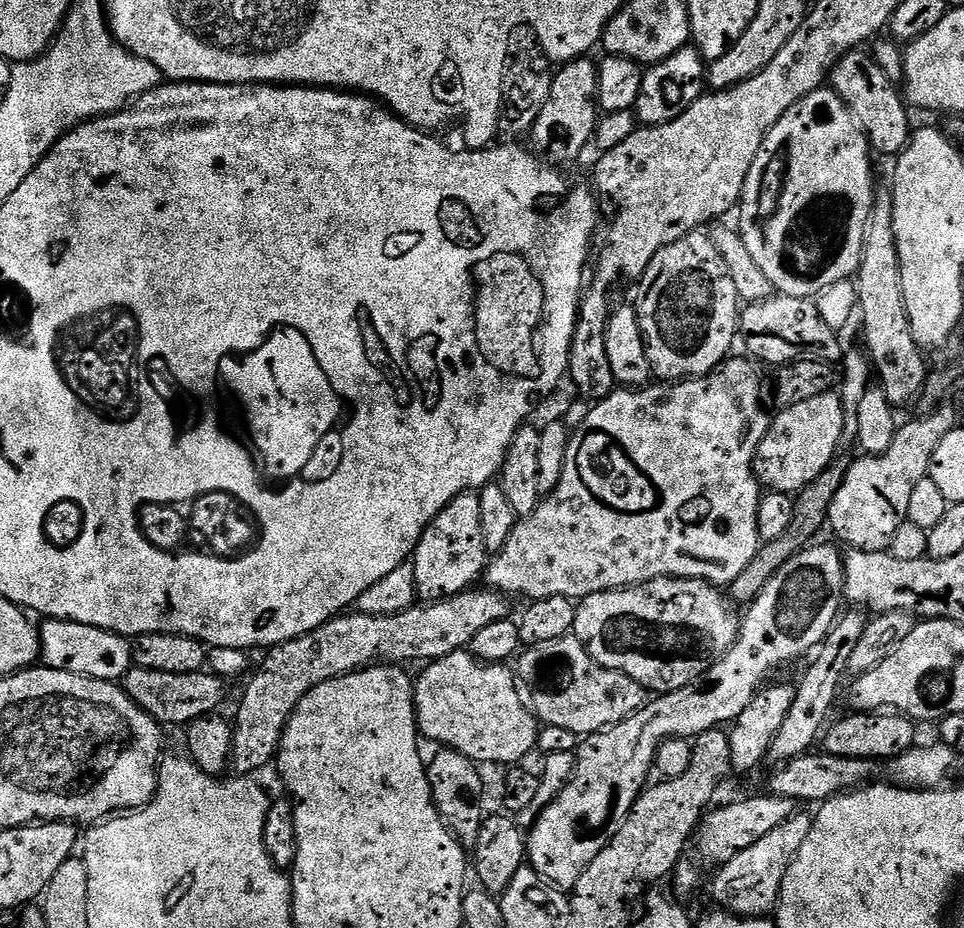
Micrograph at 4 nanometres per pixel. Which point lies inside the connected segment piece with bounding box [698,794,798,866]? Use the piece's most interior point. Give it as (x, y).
(723, 834)

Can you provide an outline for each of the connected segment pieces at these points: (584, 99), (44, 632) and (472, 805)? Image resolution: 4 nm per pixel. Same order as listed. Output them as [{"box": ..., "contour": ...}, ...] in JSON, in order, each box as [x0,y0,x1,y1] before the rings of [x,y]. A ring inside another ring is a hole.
[{"box":[530,58,602,166],"contour":[[[592,58],[571,60],[553,75],[550,94],[530,133],[530,139],[536,143],[535,151],[542,154],[547,163],[553,166],[568,164],[583,154],[587,144],[593,143],[596,125],[602,115],[598,107],[599,78],[597,61]]]},{"box":[38,618,133,682],"contour":[[[51,618],[45,619],[39,625],[38,631],[43,667],[113,682],[123,681],[128,669],[133,667],[132,644],[129,637],[120,636],[116,632],[107,632],[98,626],[86,626],[73,620]]]},{"box":[427,747,486,849],"contour":[[[441,747],[433,760],[427,761],[428,781],[436,808],[453,836],[464,845],[465,849],[475,849],[478,834],[486,819],[484,812],[484,780],[480,777],[481,769],[475,760],[466,758],[453,748]],[[480,771],[480,772],[479,772]]]}]

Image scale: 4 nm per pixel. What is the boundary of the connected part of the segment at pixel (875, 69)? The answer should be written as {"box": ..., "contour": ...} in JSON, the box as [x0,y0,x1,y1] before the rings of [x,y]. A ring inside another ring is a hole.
{"box":[830,51,914,158],"contour":[[[867,51],[850,52],[840,60],[832,69],[830,87],[846,102],[846,106],[868,136],[869,145],[875,151],[877,148],[878,151],[892,156],[891,158],[896,158],[908,147],[914,131],[914,125],[908,121],[909,105],[901,89],[887,80],[886,74]]]}

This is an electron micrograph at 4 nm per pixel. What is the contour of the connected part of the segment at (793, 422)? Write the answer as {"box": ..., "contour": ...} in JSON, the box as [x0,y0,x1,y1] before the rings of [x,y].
{"box":[756,391,844,494],"contour":[[[835,391],[826,394],[818,394],[818,398],[809,398],[806,402],[798,402],[798,406],[780,408],[771,417],[768,432],[762,438],[760,448],[756,451],[756,478],[768,492],[782,492],[795,494],[801,492],[818,474],[822,474],[828,468],[833,467],[836,451],[840,448],[840,440],[844,435],[844,402]]]}

